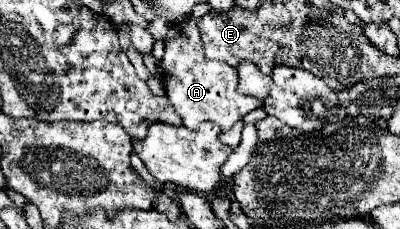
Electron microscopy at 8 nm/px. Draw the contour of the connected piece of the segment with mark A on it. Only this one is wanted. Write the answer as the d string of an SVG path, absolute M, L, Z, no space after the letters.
M187 20L181 24L173 24L163 42L165 42L165 54L161 58L161 72L163 72L165 94L175 112L183 118L183 126L196 130L202 122L209 121L215 122L225 132L247 112L261 106L261 100L237 92L235 68L231 68L225 62L213 62L205 58L201 36L195 22Z

